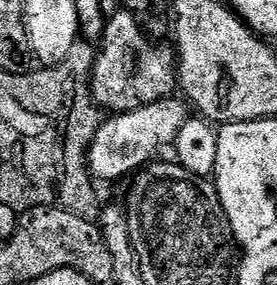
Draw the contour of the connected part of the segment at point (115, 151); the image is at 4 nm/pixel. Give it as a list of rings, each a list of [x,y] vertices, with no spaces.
[[[179,98],[155,100],[144,108],[132,112],[121,112],[107,118],[95,142],[91,163],[95,172],[101,176],[122,175],[127,178],[138,173],[144,166],[152,163],[163,147],[174,145],[179,132],[186,126],[189,113],[188,105]]]

